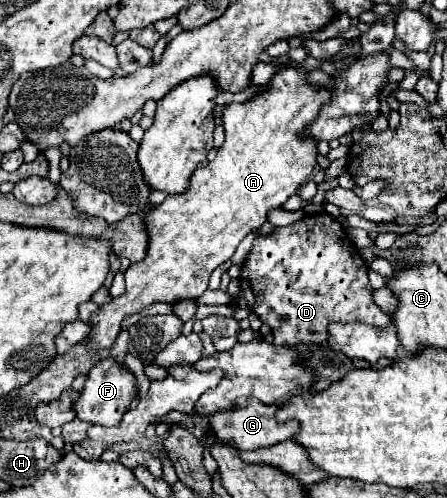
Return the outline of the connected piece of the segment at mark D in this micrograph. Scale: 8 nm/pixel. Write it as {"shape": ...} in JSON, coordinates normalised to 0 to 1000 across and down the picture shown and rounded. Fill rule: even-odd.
{"shape":[[[734,428],[689,432],[658,452],[617,456],[604,476],[573,480],[541,532],[537,572],[559,624],[609,657],[617,693],[725,689],[743,645],[819,649],[846,661],[877,649],[872,633],[832,604],[823,536],[805,504]]]}

